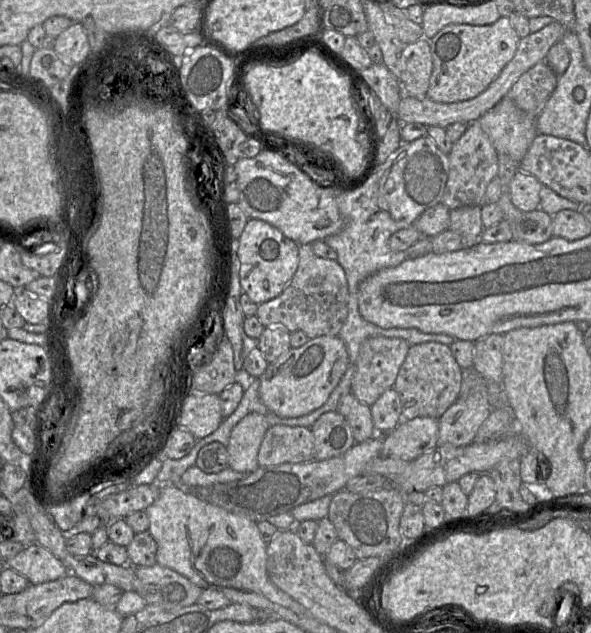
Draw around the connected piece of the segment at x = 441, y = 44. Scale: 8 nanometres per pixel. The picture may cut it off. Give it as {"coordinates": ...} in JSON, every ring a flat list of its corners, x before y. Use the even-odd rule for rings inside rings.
{"coordinates":[[509,18,483,26,448,24,429,40,432,74,426,96,439,103,470,100,485,91,514,57,520,37]]}

